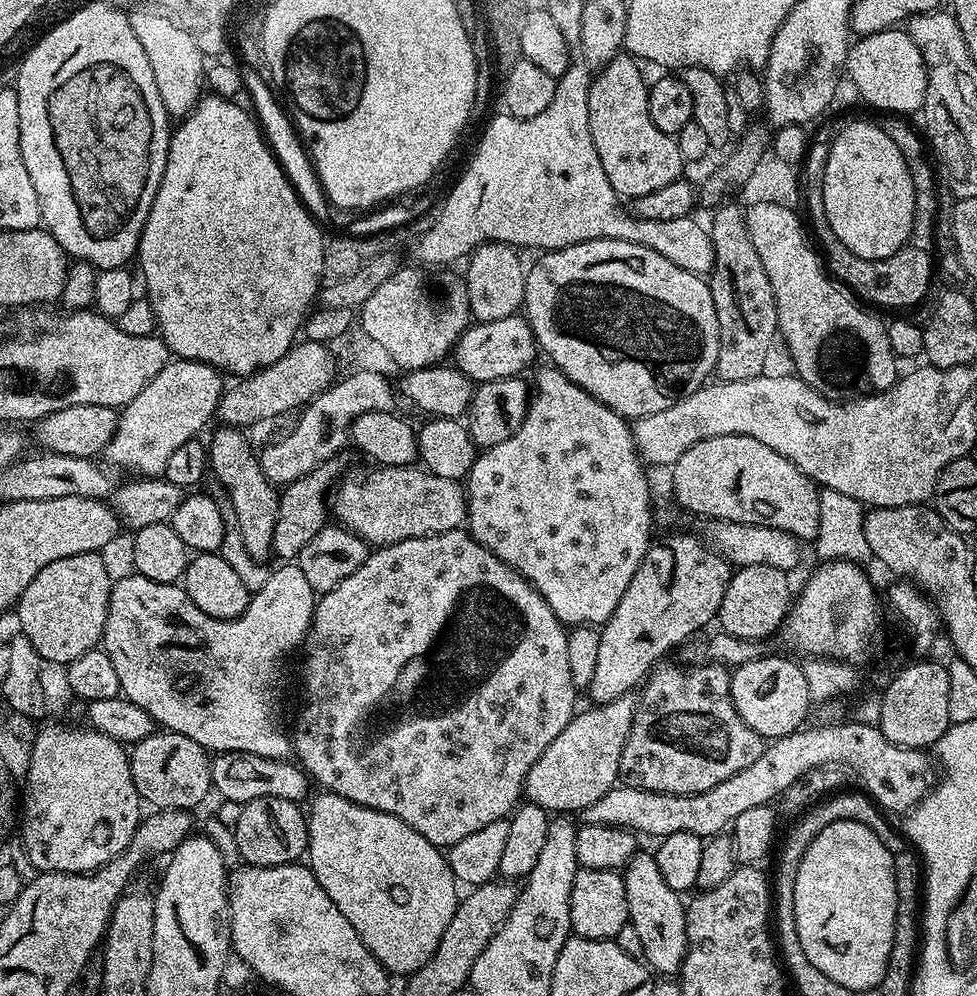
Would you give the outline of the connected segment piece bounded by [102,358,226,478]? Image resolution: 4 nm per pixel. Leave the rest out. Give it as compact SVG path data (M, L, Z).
M179 358L169 359L168 365L160 371L155 378L150 381L147 386L138 394L138 398L134 398L129 404L124 405L123 408L119 409L118 419L116 422L116 429L114 430L114 438L110 438L110 442L104 447L102 456L103 459L108 459L107 463L111 465L113 469L125 468L133 477L136 478L160 478L163 477L164 471L166 470L166 462L170 462L171 456L174 455L174 450L178 450L178 446L182 446L182 442L190 442L191 440L197 439L201 435L200 431L208 424L208 419L213 419L216 413L216 407L220 401L220 395L224 392L226 387L225 377L222 375L219 368L211 368L208 364L203 364L197 360L181 360Z

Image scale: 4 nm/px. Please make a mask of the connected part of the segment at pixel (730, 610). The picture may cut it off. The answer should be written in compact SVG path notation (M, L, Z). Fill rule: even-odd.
M746 566L736 568L730 582L726 586L726 594L722 598L722 606L718 617L719 631L730 634L735 640L754 640L764 642L768 635L779 633L784 619L788 616L788 609L794 603L794 588L788 585L789 573L778 566Z

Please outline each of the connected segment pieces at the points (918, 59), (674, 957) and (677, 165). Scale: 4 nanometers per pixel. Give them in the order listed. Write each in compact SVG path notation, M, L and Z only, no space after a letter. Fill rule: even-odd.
M885 27L869 36L860 36L849 47L846 72L852 75L852 84L868 104L881 108L884 114L919 113L924 106L928 89L928 67L924 64L918 46L907 31Z
M637 851L624 865L622 875L626 886L628 923L634 926L638 939L642 941L643 963L661 977L675 977L684 965L684 955L688 949L686 904L681 893L666 886L666 878L662 878L662 870L658 870L658 862L651 851Z
M616 55L588 87L588 121L594 150L598 150L598 158L602 158L602 170L606 170L610 186L614 186L621 198L654 194L654 190L662 190L662 186L681 179L683 172L680 171L686 168L676 137L662 134L662 130L650 122L649 85L646 80L644 84L639 67L631 55Z

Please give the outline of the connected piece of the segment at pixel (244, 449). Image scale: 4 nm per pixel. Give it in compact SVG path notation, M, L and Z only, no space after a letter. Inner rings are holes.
M217 427L212 441L207 441L208 467L211 475L228 491L228 500L232 503L232 516L236 519L236 528L240 531L240 540L252 560L269 559L272 556L274 526L278 522L278 506L281 493L277 485L264 477L260 468L257 449L252 449L248 441L249 433L239 428Z

